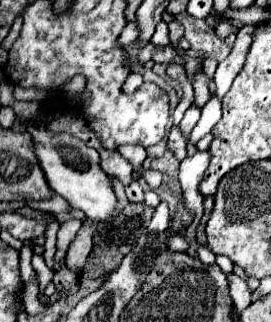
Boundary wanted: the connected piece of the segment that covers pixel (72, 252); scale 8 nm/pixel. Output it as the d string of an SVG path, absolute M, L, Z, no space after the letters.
M93 221L90 229L80 229L76 239L70 243L70 249L68 249L68 255L66 255L66 267L80 279L82 275L82 269L86 265L86 259L92 251L92 231L94 227L97 227L98 222Z

